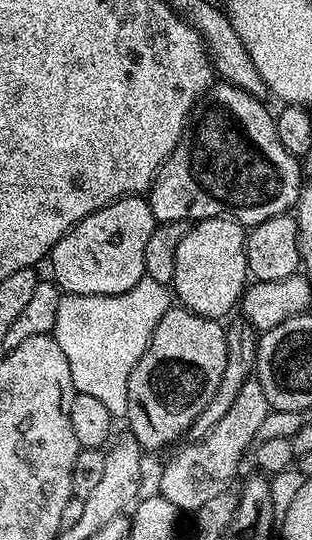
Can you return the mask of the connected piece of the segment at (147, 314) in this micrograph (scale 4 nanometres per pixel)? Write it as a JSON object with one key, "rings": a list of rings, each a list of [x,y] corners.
{"rings":[[[146,277],[137,281],[131,291],[116,295],[64,294],[57,305],[53,338],[61,345],[65,361],[69,361],[76,392],[89,393],[89,397],[101,401],[112,417],[126,416],[129,377],[150,345],[161,317],[172,306],[168,284]]]}

